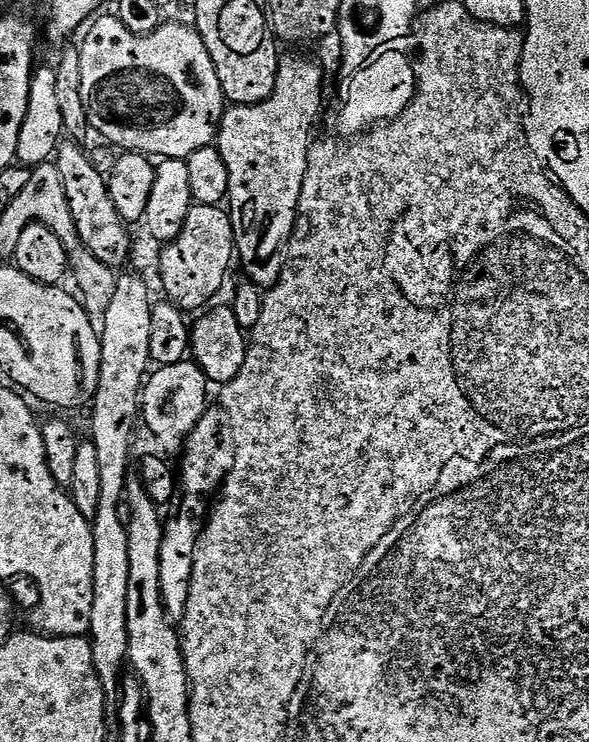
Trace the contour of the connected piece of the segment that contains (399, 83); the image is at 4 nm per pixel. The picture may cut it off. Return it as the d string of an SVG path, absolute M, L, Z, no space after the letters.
M381 55L351 75L346 102L338 118L338 130L344 138L354 138L373 127L395 120L416 96L418 74L408 59Z

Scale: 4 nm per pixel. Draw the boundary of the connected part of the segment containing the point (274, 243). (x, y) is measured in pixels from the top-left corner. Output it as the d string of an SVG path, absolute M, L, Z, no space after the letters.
M288 56L279 61L276 69L276 85L272 91L272 96L264 100L261 104L246 104L243 106L232 106L225 111L224 119L220 122L220 131L218 133L218 147L222 158L228 167L228 200L236 209L231 209L232 228L236 232L236 243L234 245L235 255L240 256L240 264L245 268L247 279L267 290L280 280L280 275L286 263L286 245L291 241L296 231L296 218L300 210L300 195L304 185L304 175L308 169L308 153L312 140L312 127L316 124L316 119L320 116L320 91L324 88L324 72L312 60L307 60L304 56Z

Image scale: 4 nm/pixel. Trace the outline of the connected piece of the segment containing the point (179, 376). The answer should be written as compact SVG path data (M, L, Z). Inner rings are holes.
M188 358L179 360L176 364L157 367L155 371L147 377L142 393L142 424L152 431L153 438L162 447L179 453L194 426L198 426L210 407L210 381L199 365Z

